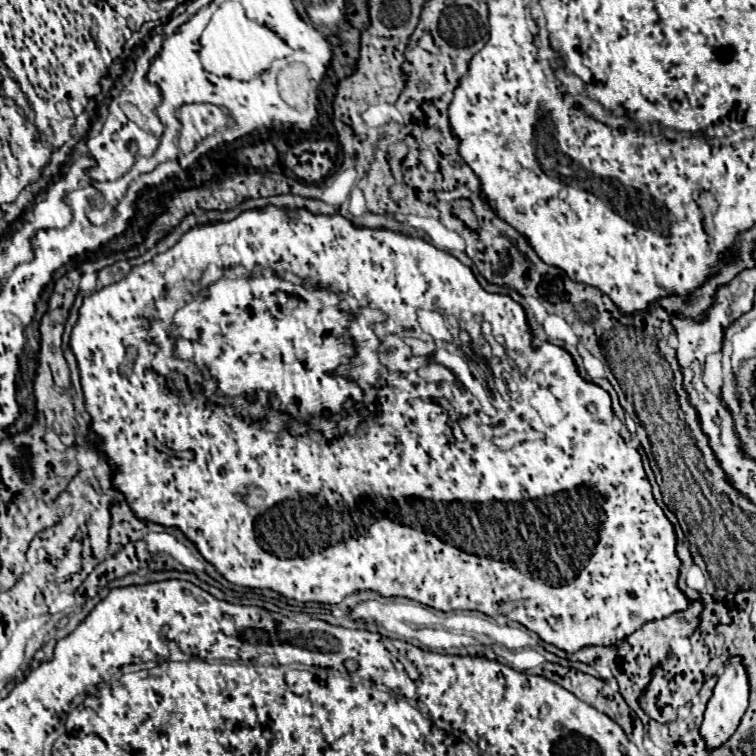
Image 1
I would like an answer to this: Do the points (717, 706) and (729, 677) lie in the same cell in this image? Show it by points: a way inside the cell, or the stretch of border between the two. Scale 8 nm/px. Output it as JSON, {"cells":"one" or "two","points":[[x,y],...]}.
{"cells":"one","points":[[716,705]]}

